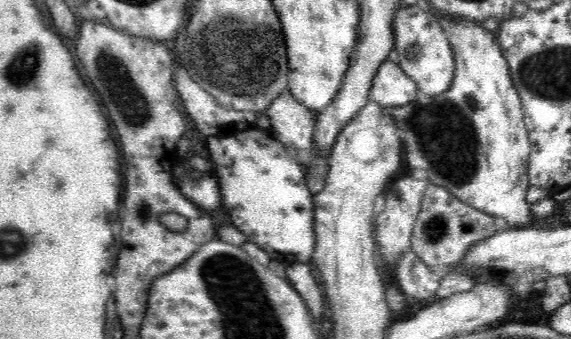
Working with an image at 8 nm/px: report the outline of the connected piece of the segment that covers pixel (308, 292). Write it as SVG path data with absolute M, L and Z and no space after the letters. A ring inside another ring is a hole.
M292 263L286 266L287 280L299 292L308 306L312 318L320 323L320 316L324 312L323 296L325 293L317 285L312 276L312 269L308 263Z

